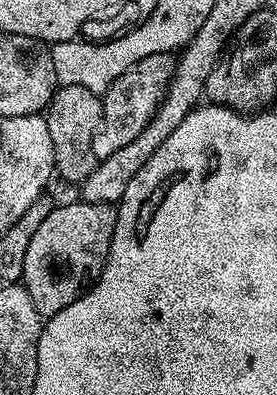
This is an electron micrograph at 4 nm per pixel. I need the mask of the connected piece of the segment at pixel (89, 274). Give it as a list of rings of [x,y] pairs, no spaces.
[[[75,199],[71,205],[51,208],[48,219],[40,223],[28,255],[24,255],[24,271],[21,284],[26,286],[36,311],[42,318],[64,311],[68,303],[81,297],[101,277],[108,251],[112,247],[118,210],[104,203],[88,203]]]

